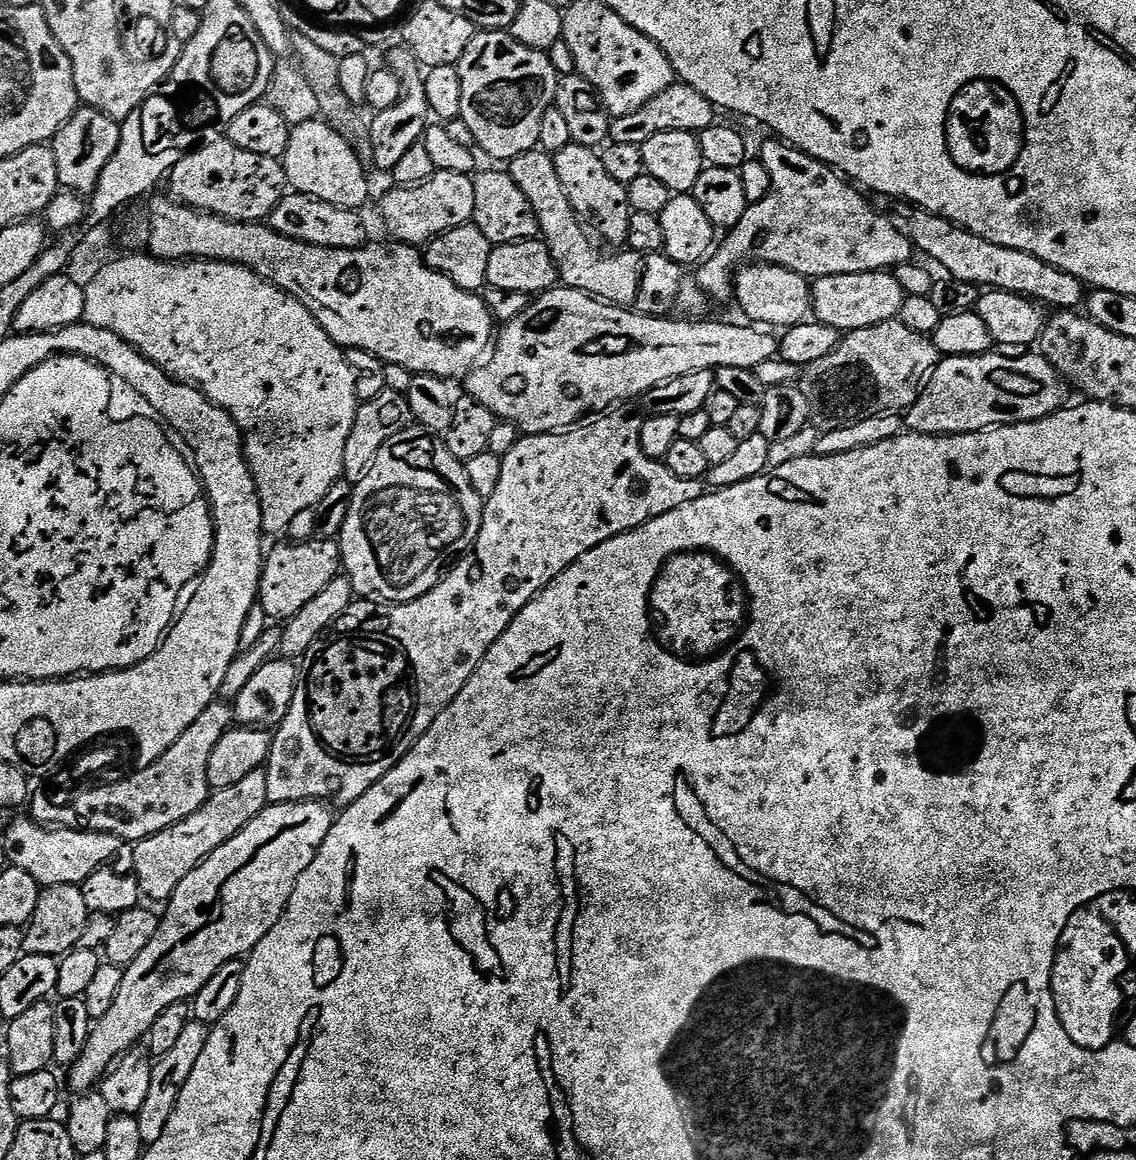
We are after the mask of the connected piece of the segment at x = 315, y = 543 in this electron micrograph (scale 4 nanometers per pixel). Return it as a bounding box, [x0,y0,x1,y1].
[259,538,341,622]

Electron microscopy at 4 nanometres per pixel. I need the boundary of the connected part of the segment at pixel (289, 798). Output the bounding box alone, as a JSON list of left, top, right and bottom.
[266,414,706,806]

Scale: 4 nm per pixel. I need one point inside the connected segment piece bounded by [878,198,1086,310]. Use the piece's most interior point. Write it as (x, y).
(968, 257)

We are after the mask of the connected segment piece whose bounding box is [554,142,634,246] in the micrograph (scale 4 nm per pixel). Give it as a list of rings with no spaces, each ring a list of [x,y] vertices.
[[[575,142],[570,143],[562,151],[555,153],[558,178],[568,195],[568,201],[581,221],[592,223],[591,231],[597,237],[609,240],[616,246],[627,245],[628,235],[632,233],[634,213],[628,200],[628,190],[625,185],[614,182],[604,165],[604,157],[597,149],[587,148]]]

